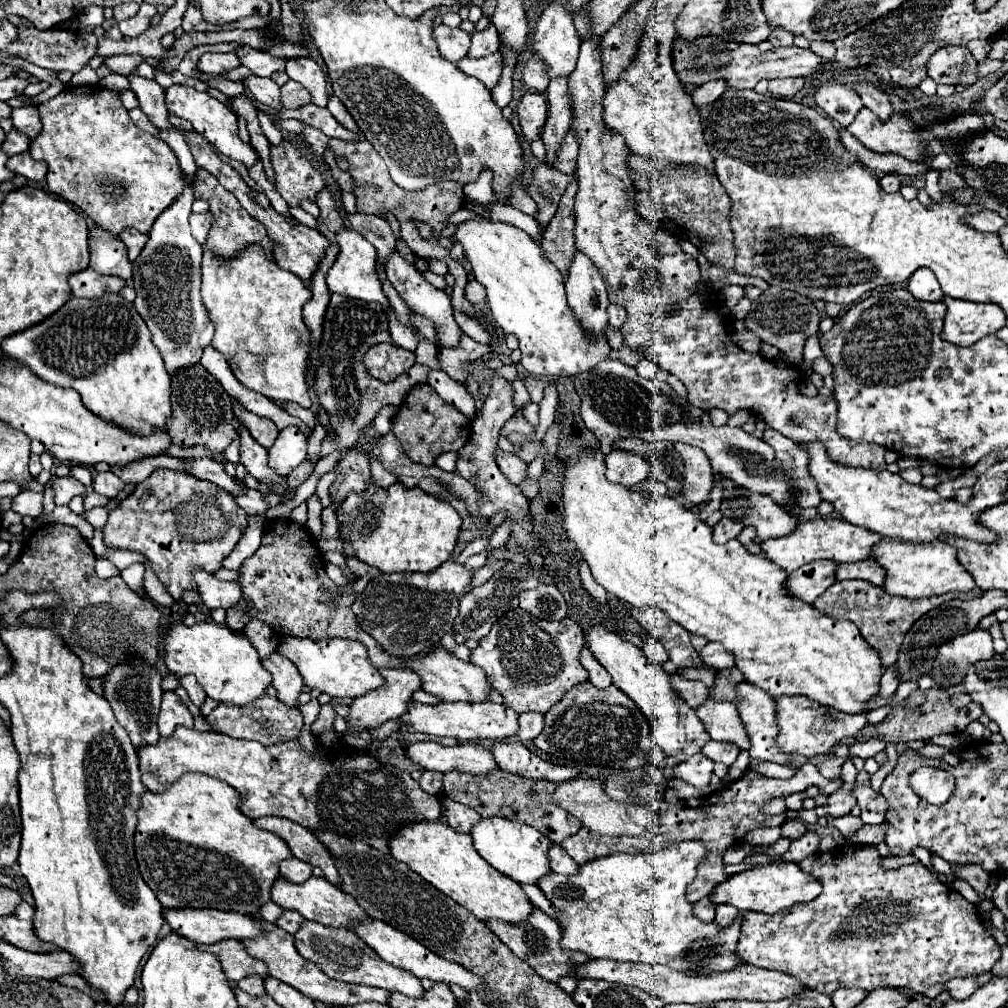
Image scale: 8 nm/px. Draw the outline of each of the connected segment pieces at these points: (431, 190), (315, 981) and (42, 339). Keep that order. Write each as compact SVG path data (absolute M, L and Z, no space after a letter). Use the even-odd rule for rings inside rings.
M329 140L329 150L333 152L335 160L337 158L345 158L349 168L347 172L351 174L351 178L355 180L357 188L353 190L353 196L357 200L357 212L361 214L373 214L373 216L385 216L387 212L393 212L401 224L401 238L407 242L407 246L413 250L415 256L419 258L425 258L425 260L431 260L431 258L439 258L439 260L447 260L449 264L449 274L455 276L455 288L453 288L453 298L451 298L451 304L455 310L463 310L465 314L473 316L473 306L471 302L467 302L467 298L463 296L463 290L465 290L465 284L467 284L467 274L463 270L463 266L459 262L453 262L449 258L449 250L439 246L437 244L437 236L441 234L441 230L445 228L445 222L447 218L457 212L461 206L463 206L463 186L459 182L449 182L449 180L443 180L443 182L437 182L437 184L431 184L427 186L425 190L421 192L405 192L401 190L391 178L389 178L389 170L385 166L385 162L381 160L381 156L375 152L373 146L369 146L369 142L361 140L361 142L343 142L343 140ZM413 220L419 220L419 222L427 222L433 232L435 232L435 238L429 242L425 240L419 230L415 228Z
M265 922L265 926L269 926L269 934L265 934L265 938L255 938L253 942L243 942L247 954L251 954L253 958L265 962L269 976L293 986L295 990L303 992L305 996L319 1000L323 1004L329 1006L353 1006L359 1002L387 1002L389 1000L389 992L381 990L381 988L371 988L371 986L361 986L361 984L347 984L347 982L339 982L329 978L327 974L321 974L321 970L317 966L313 966L313 962L301 958L301 954L297 954L295 944L293 944L293 936L281 928L277 928L275 924Z
M103 294L93 300L71 296L61 310L41 324L5 338L1 348L5 354L25 362L45 382L77 390L87 410L131 434L149 436L155 430L167 430L167 420L171 416L171 378L161 362L159 350L151 342L149 328L141 322L133 304L119 294Z

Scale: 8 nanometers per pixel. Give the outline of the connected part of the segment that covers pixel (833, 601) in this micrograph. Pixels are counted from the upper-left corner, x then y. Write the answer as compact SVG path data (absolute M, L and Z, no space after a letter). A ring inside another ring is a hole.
M843 580L843 582L835 582L833 586L829 586L815 602L813 606L825 614L829 614L831 618L845 618L857 624L861 636L881 654L881 662L885 668L889 668L891 664L897 662L897 650L901 648L903 636L907 634L907 630L913 626L913 622L917 618L921 618L925 612L937 608L939 604L948 602L953 599L971 600L981 596L983 590L975 588L968 593L948 592L943 595L933 596L930 598L919 598L919 600L911 600L911 598L901 598L901 596L891 596L887 594L883 588L877 588L869 582L861 582L861 580Z

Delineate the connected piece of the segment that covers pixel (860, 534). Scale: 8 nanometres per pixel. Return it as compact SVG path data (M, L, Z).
M815 518L809 522L799 522L793 530L793 534L789 536L781 536L781 538L769 538L765 542L761 542L761 550L765 552L765 556L775 562L777 566L781 566L785 572L793 572L797 568L801 568L803 564L809 564L813 560L831 560L831 562L859 562L861 558L869 558L871 556L871 548L881 540L879 534L861 528L861 526L853 526L845 520L827 520L827 518Z

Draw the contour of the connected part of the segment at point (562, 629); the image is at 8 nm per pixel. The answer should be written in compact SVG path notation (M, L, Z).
M515 608L501 616L491 632L479 640L479 646L471 650L469 662L483 668L487 682L497 690L505 704L517 714L521 712L547 712L557 704L565 692L575 684L587 680L587 670L579 662L579 652L585 646L581 626L563 618L557 622L541 620L529 612Z

